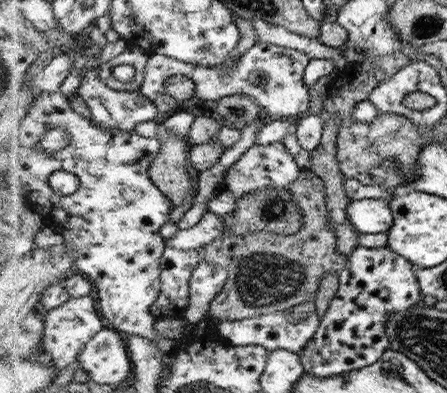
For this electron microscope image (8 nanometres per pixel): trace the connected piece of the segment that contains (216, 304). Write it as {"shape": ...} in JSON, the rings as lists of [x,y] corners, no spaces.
{"shape":[[[302,169],[296,181],[293,181],[287,189],[296,200],[297,206],[304,213],[304,225],[300,227],[295,236],[276,235],[274,231],[254,232],[245,236],[238,234],[224,234],[203,250],[203,256],[210,262],[217,263],[230,270],[226,287],[210,305],[209,315],[220,321],[243,321],[252,317],[271,312],[289,311],[294,306],[312,301],[316,297],[318,283],[324,273],[338,273],[348,262],[344,254],[338,255],[334,251],[336,247],[336,235],[332,231],[330,219],[328,219],[327,203],[324,203],[324,185],[310,169]]]}

